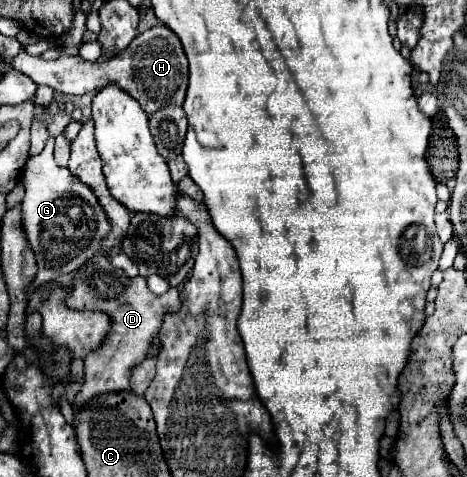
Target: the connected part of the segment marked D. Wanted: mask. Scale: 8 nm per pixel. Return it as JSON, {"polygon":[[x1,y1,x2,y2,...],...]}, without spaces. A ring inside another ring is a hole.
{"polygon":[[96,254,76,270,76,278,70,286,66,302,70,308,104,312,112,320,112,328,108,330,100,348,92,350,84,360,86,382,74,402,74,410,80,410,86,400,98,394,130,390,130,370,146,358,152,338,160,332,164,314,180,310,180,292,170,288,166,294,156,296,148,290,144,278,128,278,124,270,110,264,110,258]]}

